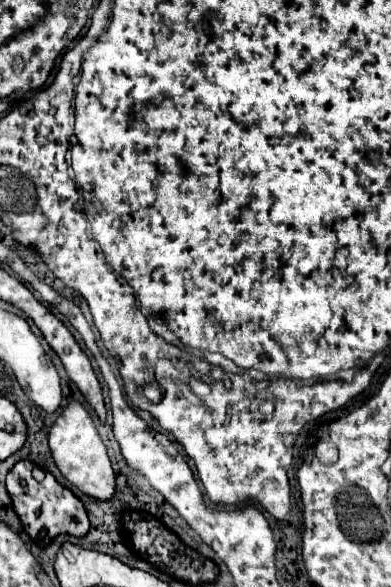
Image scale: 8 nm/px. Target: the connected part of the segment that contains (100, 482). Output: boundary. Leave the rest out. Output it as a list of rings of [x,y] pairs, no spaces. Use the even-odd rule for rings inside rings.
[[[72,400],[60,414],[60,418],[56,420],[56,424],[50,428],[50,450],[52,450],[52,458],[58,466],[58,470],[62,472],[62,476],[74,484],[78,490],[82,490],[84,494],[96,498],[96,500],[110,500],[116,492],[116,474],[112,470],[108,452],[100,440],[100,434],[88,414],[88,410]]]

